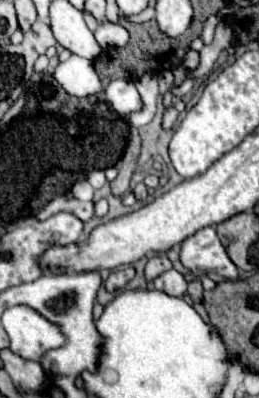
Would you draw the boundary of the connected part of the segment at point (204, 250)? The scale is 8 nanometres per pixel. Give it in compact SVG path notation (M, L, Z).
M212 226L198 230L180 244L180 262L194 276L194 280L188 282L188 294L194 302L198 302L198 296L202 292L200 278L204 274L216 272L228 280L236 280L238 276L238 268L228 258L226 248L222 246Z

